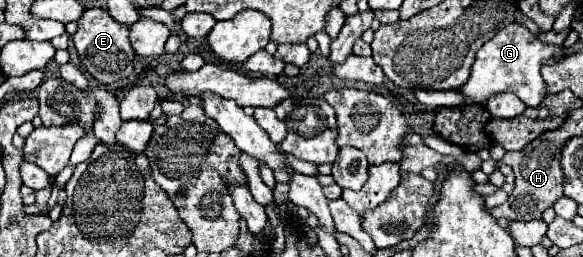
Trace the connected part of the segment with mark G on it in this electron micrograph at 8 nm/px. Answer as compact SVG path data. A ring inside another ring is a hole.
M510 24L506 28L502 28L492 40L488 40L478 52L476 52L476 60L470 72L470 78L462 84L462 88L456 88L466 102L470 104L486 104L488 98L492 98L494 94L502 94L502 92L512 92L516 94L526 106L538 106L546 96L546 82L540 74L540 66L542 62L554 58L564 58L566 56L566 48L564 46L552 46L542 42L536 34L532 34L526 26L522 24Z

